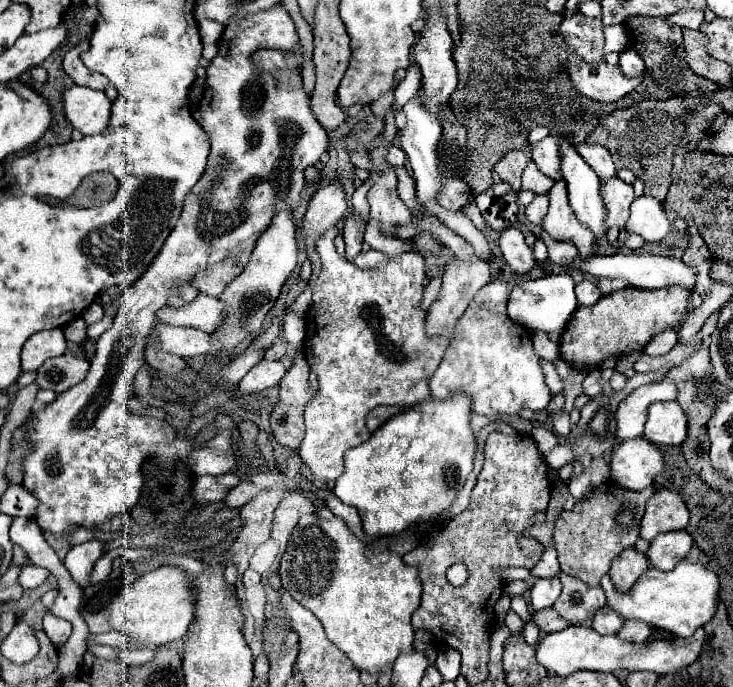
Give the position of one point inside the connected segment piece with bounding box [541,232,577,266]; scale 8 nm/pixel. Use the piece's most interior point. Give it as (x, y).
(562, 253)

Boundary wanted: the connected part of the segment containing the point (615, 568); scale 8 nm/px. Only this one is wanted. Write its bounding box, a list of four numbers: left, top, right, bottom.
[609,548,649,592]

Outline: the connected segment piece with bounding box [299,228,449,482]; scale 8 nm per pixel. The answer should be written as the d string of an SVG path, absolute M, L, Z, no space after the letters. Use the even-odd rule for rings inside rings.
M337 228L325 230L317 240L317 252L321 256L321 274L313 286L313 304L305 314L307 340L305 358L311 372L319 376L319 392L313 402L305 408L307 434L299 456L311 468L313 476L323 482L331 482L343 472L343 454L369 440L365 416L375 406L415 406L429 400L429 380L439 366L439 360L449 348L447 338L429 336L425 330L427 310L421 308L425 260L417 252L403 252L387 258L383 264L371 270L361 270L347 262L333 248L333 238L339 234Z

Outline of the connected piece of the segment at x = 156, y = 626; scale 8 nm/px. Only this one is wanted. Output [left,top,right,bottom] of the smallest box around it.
[107,566,193,648]

